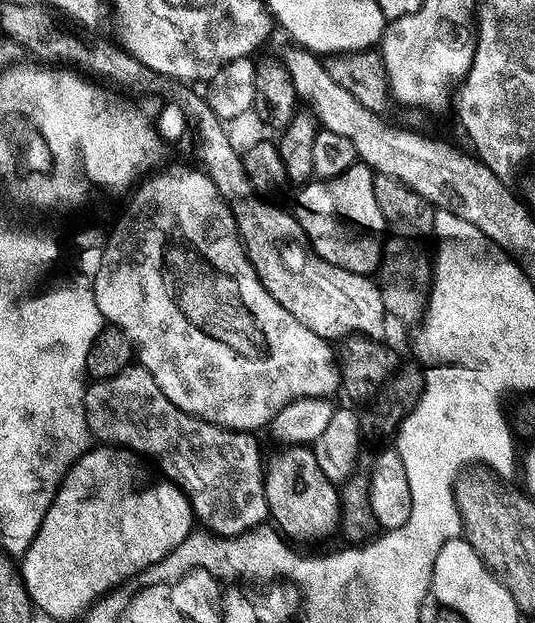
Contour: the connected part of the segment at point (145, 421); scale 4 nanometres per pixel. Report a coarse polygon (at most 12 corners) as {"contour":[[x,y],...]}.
{"contour":[[129,366],[83,395],[100,444],[151,455],[200,528],[268,522],[258,438]]}

